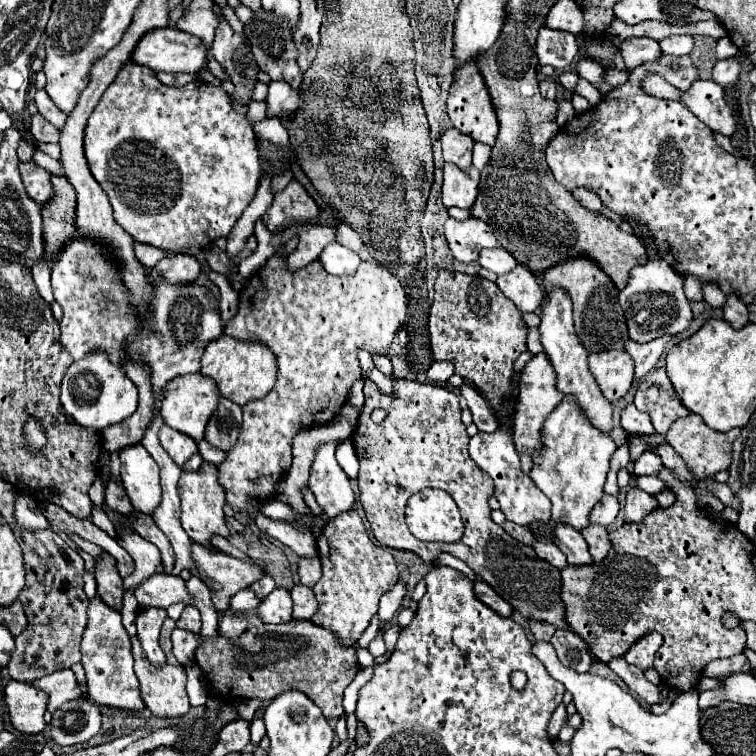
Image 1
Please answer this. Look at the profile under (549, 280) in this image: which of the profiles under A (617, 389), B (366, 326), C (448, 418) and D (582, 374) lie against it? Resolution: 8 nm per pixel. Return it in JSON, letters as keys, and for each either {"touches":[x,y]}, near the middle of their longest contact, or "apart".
{"A":{"touches":[607,349]},"B":"apart","C":"apart","D":{"touches":[572,317]}}

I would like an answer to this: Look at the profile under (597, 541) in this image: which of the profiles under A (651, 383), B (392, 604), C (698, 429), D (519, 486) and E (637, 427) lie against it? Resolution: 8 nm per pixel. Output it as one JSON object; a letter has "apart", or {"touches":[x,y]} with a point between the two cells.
{"A":"apart","B":"apart","C":"apart","D":"apart","E":"apart"}

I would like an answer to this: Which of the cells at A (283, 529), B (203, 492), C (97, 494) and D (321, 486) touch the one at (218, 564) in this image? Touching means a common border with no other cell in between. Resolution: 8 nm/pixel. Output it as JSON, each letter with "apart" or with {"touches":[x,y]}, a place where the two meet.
{"A":"apart","B":{"touches":[203,547]},"C":"apart","D":"apart"}

